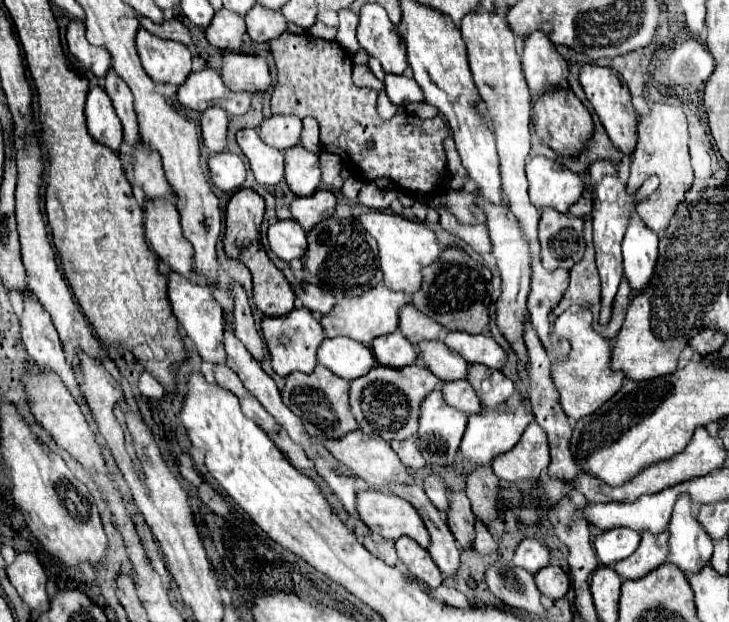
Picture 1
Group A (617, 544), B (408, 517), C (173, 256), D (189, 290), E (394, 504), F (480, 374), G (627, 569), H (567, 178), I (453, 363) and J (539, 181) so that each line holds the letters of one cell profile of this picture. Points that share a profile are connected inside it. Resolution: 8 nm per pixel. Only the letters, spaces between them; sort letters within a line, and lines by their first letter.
A
B E
C
D
F
G
H J
I

